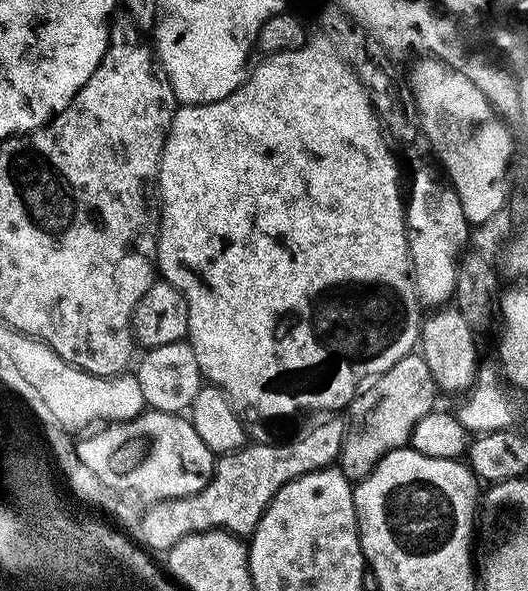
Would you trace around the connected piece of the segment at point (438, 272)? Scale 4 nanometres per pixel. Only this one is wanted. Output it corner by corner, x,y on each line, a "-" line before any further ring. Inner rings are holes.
429,170
419,171
413,178
413,187
410,190
408,187
405,208
413,284
417,287
418,299
426,307
433,306
429,308
445,308
454,301
462,257
471,233
459,196
452,185
442,182

